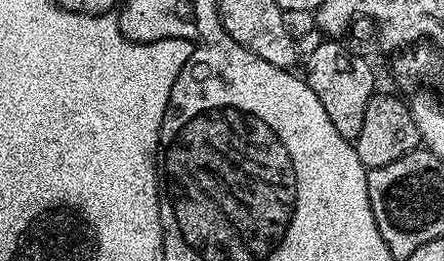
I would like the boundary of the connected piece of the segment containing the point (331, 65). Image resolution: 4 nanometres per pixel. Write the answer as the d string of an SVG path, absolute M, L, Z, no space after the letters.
M341 41L321 42L325 43L319 44L306 59L304 56L303 67L305 63L305 71L303 70L303 78L306 85L311 89L311 93L315 93L315 97L319 97L319 101L323 104L323 110L326 111L328 119L331 120L331 125L335 125L339 137L356 141L363 129L363 117L367 113L367 101L371 101L371 97L375 94L373 67L363 56L356 55L349 47L344 47Z

